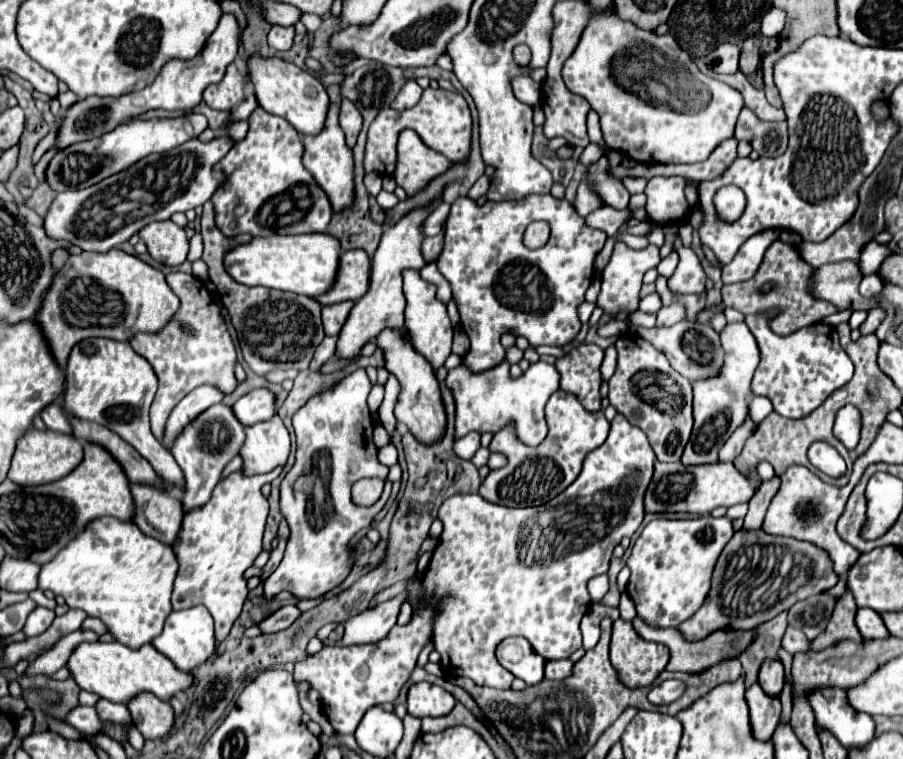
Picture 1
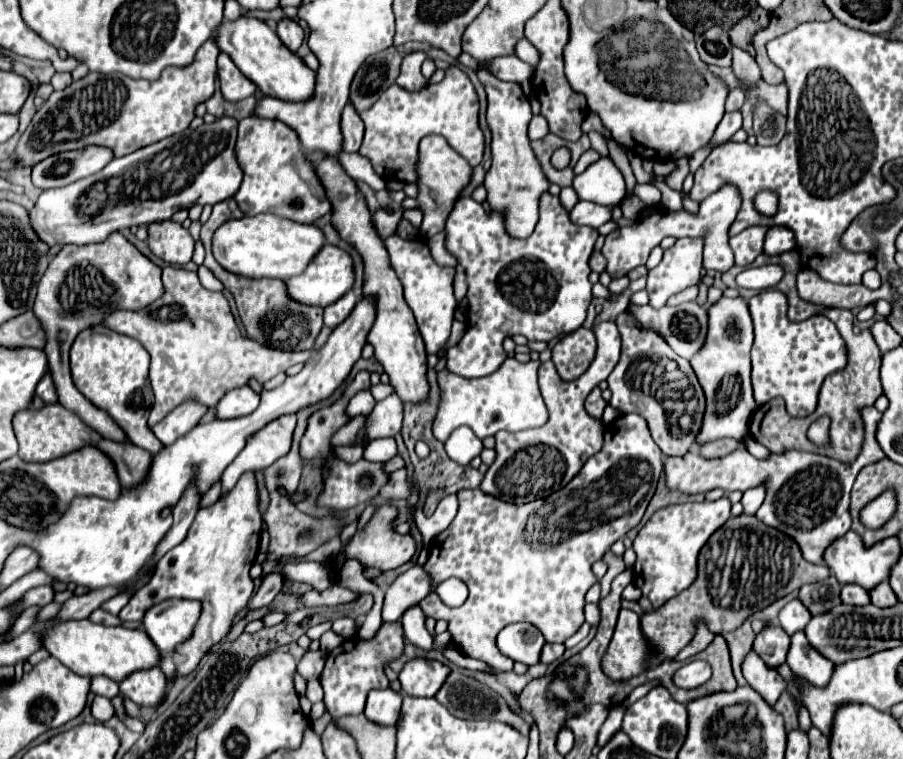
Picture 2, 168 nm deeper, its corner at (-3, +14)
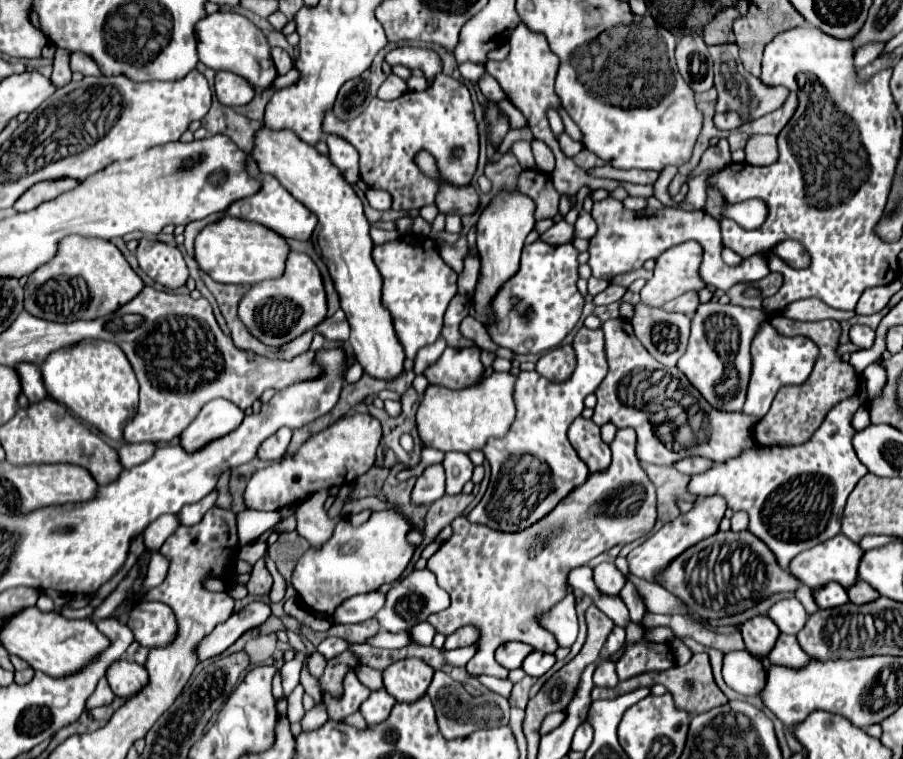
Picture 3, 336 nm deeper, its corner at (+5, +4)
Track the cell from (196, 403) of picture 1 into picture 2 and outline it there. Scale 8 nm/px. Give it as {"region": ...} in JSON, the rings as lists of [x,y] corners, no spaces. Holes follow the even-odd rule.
{"region":[[[185,400],[183,404],[179,404],[165,420],[161,420],[161,424],[153,426],[153,434],[165,444],[173,444],[179,436],[185,436],[189,430],[193,430],[201,418],[205,416],[207,406],[199,404],[197,400]]]}

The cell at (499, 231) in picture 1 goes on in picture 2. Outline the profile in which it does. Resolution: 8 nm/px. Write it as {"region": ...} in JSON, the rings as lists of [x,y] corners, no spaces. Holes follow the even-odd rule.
{"region":[[[545,192],[539,200],[541,212],[541,232],[533,232],[525,240],[509,236],[505,228],[503,212],[485,210],[471,196],[459,196],[449,218],[447,218],[447,238],[445,248],[457,258],[465,268],[467,276],[467,332],[463,340],[447,350],[447,368],[465,378],[479,378],[495,372],[507,358],[503,350],[505,336],[523,334],[529,340],[553,340],[561,334],[571,334],[585,322],[587,306],[591,304],[591,282],[589,282],[589,256],[593,252],[599,232],[591,226],[577,226],[571,222],[569,212],[559,202],[559,196]]]}

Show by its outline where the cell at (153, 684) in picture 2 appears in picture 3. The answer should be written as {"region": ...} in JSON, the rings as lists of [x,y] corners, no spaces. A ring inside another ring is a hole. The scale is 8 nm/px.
{"region":[[[117,660],[107,668],[107,680],[115,696],[129,698],[129,694],[135,694],[141,686],[145,686],[147,670],[145,666],[129,660]]]}

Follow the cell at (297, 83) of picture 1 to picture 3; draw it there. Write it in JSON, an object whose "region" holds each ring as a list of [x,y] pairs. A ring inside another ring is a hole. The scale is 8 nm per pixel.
{"region":[[[217,10],[215,14],[207,14],[205,18],[201,18],[201,22],[197,22],[195,34],[197,34],[199,60],[207,68],[215,72],[227,70],[239,74],[261,90],[269,88],[269,84],[277,78],[273,60],[269,56],[269,44],[265,40],[265,34],[245,16],[233,10]]]}

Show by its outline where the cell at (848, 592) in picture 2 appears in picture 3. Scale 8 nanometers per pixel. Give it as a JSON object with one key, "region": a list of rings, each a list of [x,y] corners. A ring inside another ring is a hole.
{"region":[[[829,582],[823,588],[815,590],[813,598],[815,598],[815,604],[819,608],[833,608],[833,606],[841,606],[841,604],[849,602],[847,590],[837,582]]]}

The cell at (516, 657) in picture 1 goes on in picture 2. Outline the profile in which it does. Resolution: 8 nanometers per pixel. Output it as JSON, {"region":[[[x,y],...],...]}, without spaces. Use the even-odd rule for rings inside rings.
{"region":[[[509,624],[497,636],[497,646],[507,658],[525,666],[539,664],[545,638],[533,624]]]}

